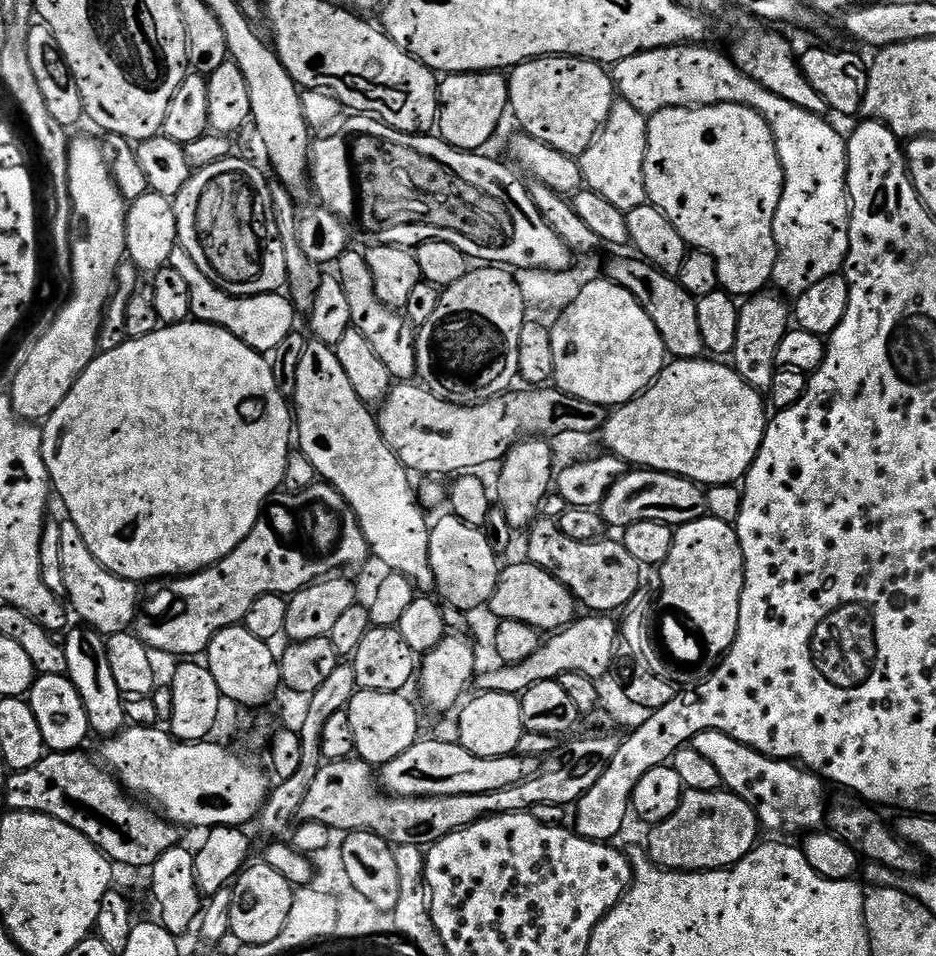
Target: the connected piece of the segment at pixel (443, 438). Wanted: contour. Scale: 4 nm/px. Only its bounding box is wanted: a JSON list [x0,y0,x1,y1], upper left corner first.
[378,382,609,478]

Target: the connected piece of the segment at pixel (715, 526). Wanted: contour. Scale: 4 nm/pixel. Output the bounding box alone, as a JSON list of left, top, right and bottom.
[658,515,744,654]

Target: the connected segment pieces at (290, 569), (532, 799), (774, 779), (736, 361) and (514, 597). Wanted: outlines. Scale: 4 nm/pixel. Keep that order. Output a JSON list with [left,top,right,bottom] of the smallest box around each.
[[134,482,369,658],[299,734,621,846],[690,730,826,838],[730,290,790,390],[486,562,578,634]]

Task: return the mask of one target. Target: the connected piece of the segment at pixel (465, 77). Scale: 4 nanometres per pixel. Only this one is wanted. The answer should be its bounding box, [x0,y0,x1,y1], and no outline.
[438,71,508,152]

